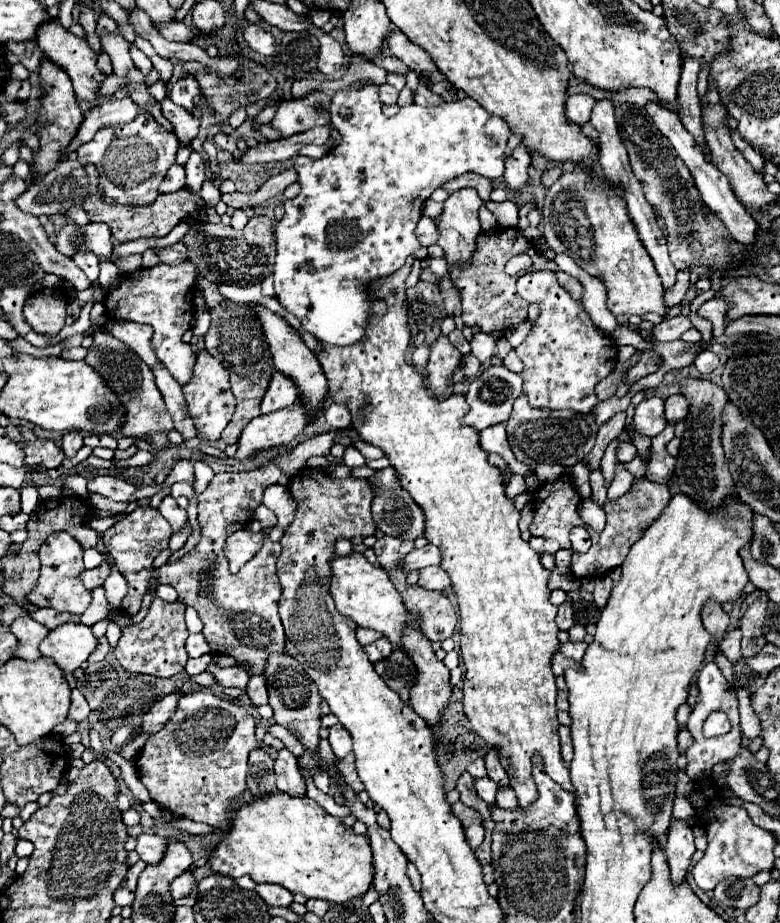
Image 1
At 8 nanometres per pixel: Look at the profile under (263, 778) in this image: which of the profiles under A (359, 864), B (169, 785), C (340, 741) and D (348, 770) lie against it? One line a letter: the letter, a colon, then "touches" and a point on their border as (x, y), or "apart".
A: touches (265, 795)
B: touches (247, 766)
C: apart
D: apart

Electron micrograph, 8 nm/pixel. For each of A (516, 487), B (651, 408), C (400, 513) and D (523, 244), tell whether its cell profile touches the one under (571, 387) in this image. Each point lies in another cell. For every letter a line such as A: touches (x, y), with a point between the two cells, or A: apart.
A: apart
B: apart
C: apart
D: touches (518, 293)

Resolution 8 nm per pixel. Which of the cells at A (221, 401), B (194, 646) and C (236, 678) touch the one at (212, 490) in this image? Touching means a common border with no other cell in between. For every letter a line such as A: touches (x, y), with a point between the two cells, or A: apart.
A: apart
B: touches (206, 642)
C: touches (243, 669)

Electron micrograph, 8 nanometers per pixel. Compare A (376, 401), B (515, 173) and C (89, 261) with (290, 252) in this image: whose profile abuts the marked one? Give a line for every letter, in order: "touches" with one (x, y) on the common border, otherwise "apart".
A: touches (375, 298)
B: touches (503, 167)
C: apart

